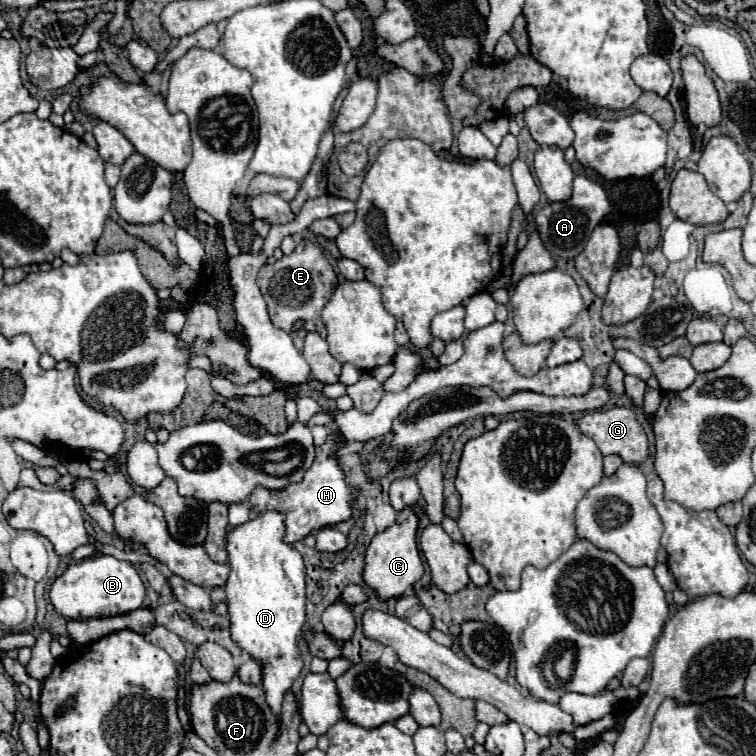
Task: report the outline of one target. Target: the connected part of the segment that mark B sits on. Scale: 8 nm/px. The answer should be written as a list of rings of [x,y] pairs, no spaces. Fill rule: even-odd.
[[[104,554],[70,564],[50,586],[50,602],[56,612],[68,610],[68,606],[102,606],[102,616],[114,616],[140,608],[144,596],[146,586],[134,564]]]

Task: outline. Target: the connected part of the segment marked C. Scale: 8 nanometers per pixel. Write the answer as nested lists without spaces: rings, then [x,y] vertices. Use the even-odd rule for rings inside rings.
[[[412,506],[412,508],[402,510],[398,514],[396,524],[384,532],[378,532],[372,538],[370,546],[366,548],[362,578],[364,578],[366,586],[372,588],[374,594],[384,602],[390,602],[392,598],[400,598],[406,592],[410,592],[412,586],[424,574],[424,564],[420,560],[418,546],[416,546],[416,530],[418,530],[418,518],[416,518],[414,506]]]

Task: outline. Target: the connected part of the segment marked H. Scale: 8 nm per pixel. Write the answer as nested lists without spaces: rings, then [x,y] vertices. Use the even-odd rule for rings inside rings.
[[[332,434],[320,448],[316,448],[316,460],[312,464],[310,470],[306,470],[304,480],[298,484],[290,484],[286,490],[278,490],[278,492],[270,492],[266,488],[256,488],[248,502],[250,502],[250,512],[252,514],[260,514],[260,512],[268,512],[268,510],[276,510],[276,512],[284,512],[286,520],[286,534],[284,534],[284,542],[286,544],[294,544],[298,540],[304,540],[304,536],[308,536],[312,530],[316,528],[326,528],[338,522],[344,522],[350,518],[352,514],[352,502],[356,500],[356,494],[350,492],[350,486],[344,480],[344,472],[338,466],[336,458],[330,458],[330,452],[334,452],[338,448],[338,440]]]

